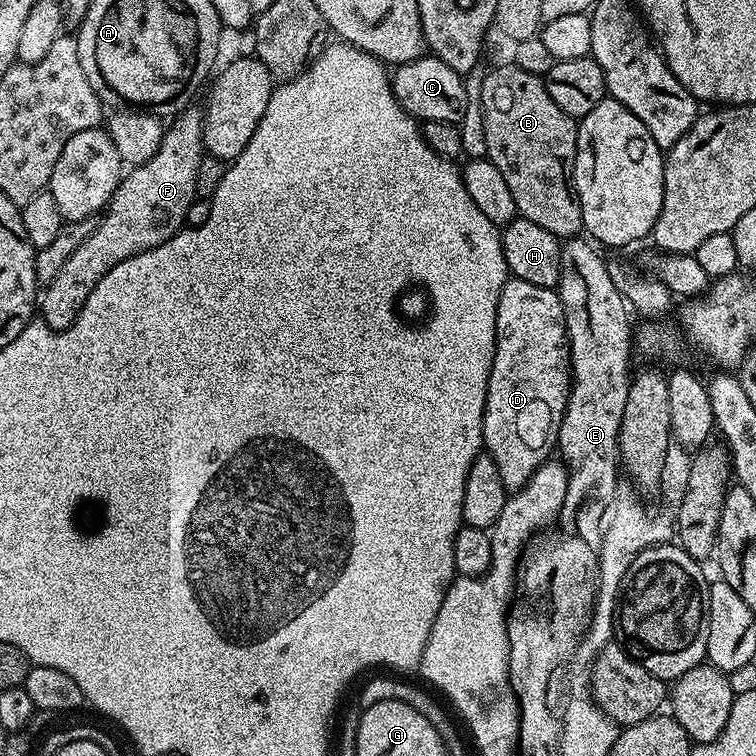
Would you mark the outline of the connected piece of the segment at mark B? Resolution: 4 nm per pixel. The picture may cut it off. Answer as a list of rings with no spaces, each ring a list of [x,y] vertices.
[[[514,62],[500,64],[493,72],[485,71],[482,82],[482,102],[479,111],[484,112],[484,148],[486,159],[498,166],[510,194],[514,197],[514,206],[523,219],[550,230],[561,241],[579,237],[584,232],[584,223],[580,213],[580,202],[572,185],[572,167],[576,161],[577,121],[550,98],[547,83],[541,77],[522,70]]]

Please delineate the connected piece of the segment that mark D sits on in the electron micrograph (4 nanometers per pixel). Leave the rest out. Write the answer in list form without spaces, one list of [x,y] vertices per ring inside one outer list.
[[[510,278],[498,298],[498,314],[496,315],[496,353],[494,362],[490,370],[490,382],[488,383],[488,393],[486,394],[486,406],[484,407],[484,448],[487,455],[498,462],[498,474],[502,474],[502,482],[505,488],[515,490],[521,488],[523,484],[531,478],[534,470],[538,470],[540,464],[545,464],[548,459],[557,451],[556,439],[562,426],[562,418],[566,410],[568,401],[568,389],[570,387],[570,357],[568,355],[568,331],[564,321],[564,311],[560,301],[559,291],[542,286],[534,286],[534,282],[522,282],[521,280]]]

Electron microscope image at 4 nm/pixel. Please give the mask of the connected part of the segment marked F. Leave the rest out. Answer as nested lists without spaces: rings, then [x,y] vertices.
[[[185,110],[179,113],[173,119],[176,121],[172,125],[170,123],[167,125],[154,158],[150,158],[144,164],[135,165],[131,170],[123,173],[120,185],[108,199],[108,206],[99,217],[96,230],[90,234],[90,238],[86,238],[86,242],[82,242],[82,246],[78,246],[78,250],[74,250],[74,254],[70,254],[70,258],[66,258],[66,263],[62,265],[62,270],[58,270],[54,282],[47,284],[39,293],[38,316],[45,324],[57,330],[68,328],[74,322],[74,318],[78,318],[86,298],[92,293],[93,286],[106,273],[114,270],[118,262],[134,254],[142,254],[154,246],[162,246],[162,242],[169,240],[187,221],[192,201],[198,196],[196,179],[200,176],[200,155],[203,157],[206,152],[201,113],[192,111]]]

